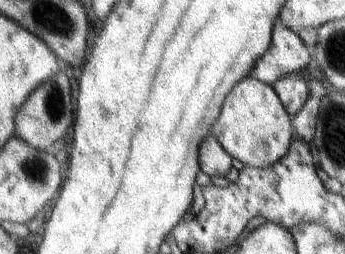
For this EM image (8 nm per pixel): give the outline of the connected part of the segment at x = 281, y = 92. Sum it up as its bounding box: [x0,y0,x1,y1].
[271,74,308,116]

